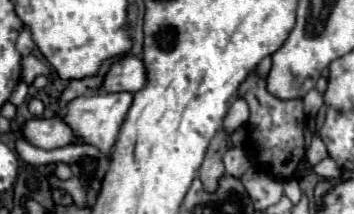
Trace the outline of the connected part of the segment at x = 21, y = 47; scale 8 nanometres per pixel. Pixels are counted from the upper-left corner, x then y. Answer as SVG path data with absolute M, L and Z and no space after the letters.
M24 29L24 31L20 33L20 37L18 37L18 41L16 41L16 47L18 47L18 51L22 51L22 55L24 55L24 57L32 53L34 41L32 41L32 37L30 37L30 31L28 31L28 29Z

